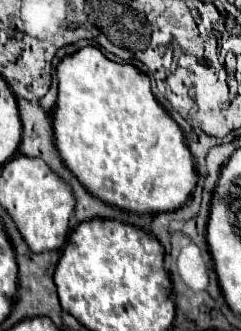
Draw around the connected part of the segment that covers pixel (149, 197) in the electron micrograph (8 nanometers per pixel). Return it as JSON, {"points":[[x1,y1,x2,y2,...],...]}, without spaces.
{"points":[[83,47,59,63,57,79,59,99,53,107,55,143,63,163,93,197,131,213,151,215,175,211,189,201,197,185,195,159,181,127,157,103,151,93,149,77,141,69,129,63,115,63,97,47]]}

